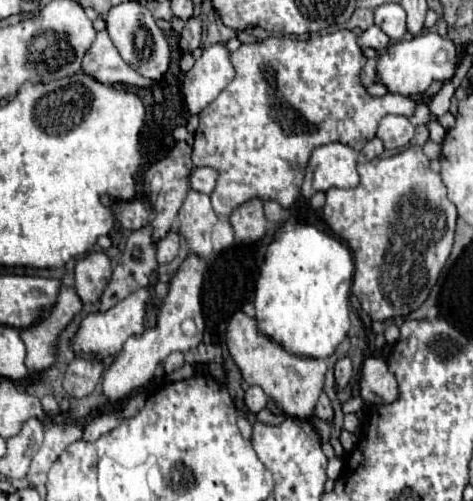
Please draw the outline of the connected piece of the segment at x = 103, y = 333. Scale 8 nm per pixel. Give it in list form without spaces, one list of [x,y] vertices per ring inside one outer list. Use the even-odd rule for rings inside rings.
[[[143,287],[135,293],[131,293],[129,297],[125,297],[119,305],[115,305],[107,313],[87,315],[79,327],[73,349],[81,351],[81,353],[95,353],[99,361],[103,361],[107,355],[117,355],[129,337],[145,331],[145,317],[147,317],[149,299],[151,299],[151,287]]]

